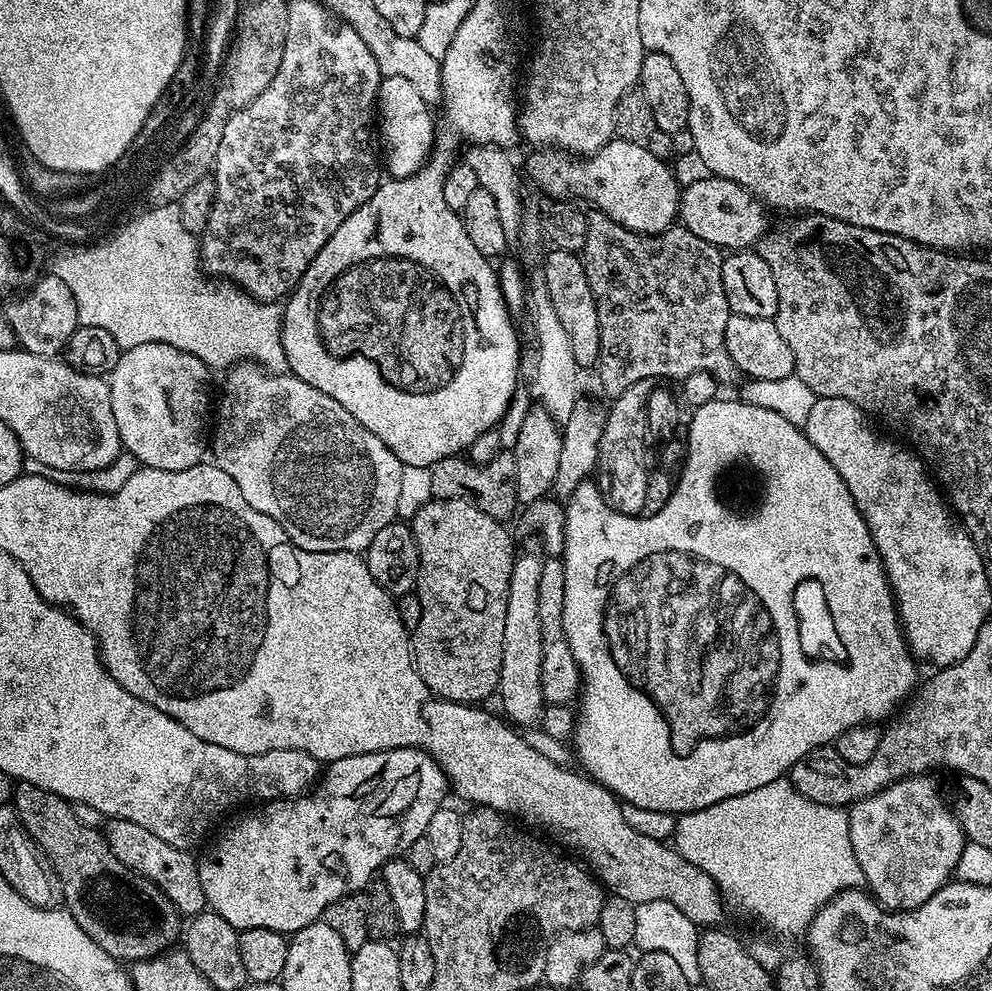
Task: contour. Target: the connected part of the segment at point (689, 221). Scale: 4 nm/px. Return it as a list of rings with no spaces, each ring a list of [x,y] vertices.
[[[710,175],[705,180],[686,185],[680,193],[678,213],[683,227],[689,228],[698,238],[715,244],[721,250],[748,250],[759,245],[764,233],[769,231],[768,212],[763,200],[750,190],[738,186],[721,176]]]

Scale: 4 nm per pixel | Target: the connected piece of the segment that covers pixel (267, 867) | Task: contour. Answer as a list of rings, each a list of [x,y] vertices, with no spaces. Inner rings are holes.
[[[395,748],[394,750],[382,750],[370,754],[358,754],[350,758],[331,761],[323,769],[318,783],[307,794],[301,794],[295,798],[281,798],[261,803],[256,813],[248,812],[240,816],[208,849],[198,860],[198,878],[202,882],[202,894],[204,903],[213,912],[217,912],[230,926],[238,930],[246,928],[265,928],[275,932],[291,934],[302,930],[302,926],[310,926],[317,923],[324,915],[324,908],[330,906],[330,902],[338,902],[344,896],[350,896],[353,892],[363,892],[369,886],[372,875],[383,869],[387,860],[403,857],[414,842],[424,835],[426,826],[430,822],[434,810],[438,810],[444,803],[444,795],[449,795],[450,785],[448,777],[440,769],[440,763],[433,758],[429,752],[423,752],[420,748]]]

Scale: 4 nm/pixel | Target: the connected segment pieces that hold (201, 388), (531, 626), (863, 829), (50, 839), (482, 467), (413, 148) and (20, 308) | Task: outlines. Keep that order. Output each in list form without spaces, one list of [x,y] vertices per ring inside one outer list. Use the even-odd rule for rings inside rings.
[[[144,342],[139,346],[123,349],[117,365],[108,375],[111,409],[123,449],[135,456],[143,467],[152,469],[186,470],[200,464],[206,456],[206,426],[208,424],[209,427],[212,416],[208,375],[210,370],[201,359],[178,350],[169,343]]]
[[[521,551],[510,574],[510,594],[506,598],[506,634],[502,634],[502,670],[498,697],[504,707],[503,715],[516,726],[536,726],[541,723],[546,707],[542,694],[542,622],[538,620],[538,586],[542,578],[545,557],[536,552]]]
[[[932,774],[907,776],[905,780],[894,782],[847,809],[850,844],[854,846],[858,866],[862,866],[864,884],[885,909],[893,912],[911,912],[926,903],[938,889],[953,879],[958,858],[962,858],[966,843],[964,831],[946,800],[944,804],[944,796],[934,777]]]
[[[22,780],[15,785],[10,804],[16,809],[20,824],[28,831],[33,842],[48,855],[52,869],[58,874],[64,891],[63,907],[74,918],[74,922],[78,922],[78,926],[82,926],[82,930],[86,930],[86,934],[90,934],[90,938],[94,938],[94,942],[106,950],[106,954],[121,962],[139,962],[171,949],[175,945],[172,943],[181,939],[182,917],[174,902],[166,898],[166,894],[154,882],[122,866],[122,862],[114,858],[110,846],[104,841],[103,831],[82,826],[76,817],[75,807],[69,801],[42,786]]]
[[[500,451],[495,458],[485,464],[474,464],[471,460],[463,455],[457,454],[447,456],[438,462],[434,462],[429,468],[431,477],[431,487],[433,497],[438,500],[471,500],[474,506],[478,506],[478,510],[482,510],[486,514],[490,514],[490,518],[501,522],[508,522],[508,519],[515,514],[520,499],[518,498],[518,469],[516,468],[516,460],[511,451]]]
[[[385,76],[381,79],[376,120],[382,160],[387,173],[393,179],[409,177],[410,174],[416,173],[431,155],[435,145],[436,125],[434,126],[429,108],[429,101],[422,98],[406,78]]]
[[[45,274],[36,285],[34,284],[20,294],[25,296],[17,295],[12,298],[17,300],[10,301],[2,308],[2,315],[10,322],[10,330],[14,330],[17,345],[23,351],[56,358],[63,353],[68,340],[80,324],[78,306],[74,306],[74,294],[70,294],[70,286],[66,286],[62,278]]]

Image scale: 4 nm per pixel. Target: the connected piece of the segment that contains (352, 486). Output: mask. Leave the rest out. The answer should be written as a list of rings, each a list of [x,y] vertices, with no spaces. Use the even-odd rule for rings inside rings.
[[[251,362],[232,365],[227,369],[225,376],[228,377],[224,380],[224,393],[220,396],[220,405],[217,403],[214,408],[216,433],[212,432],[210,436],[210,456],[219,468],[226,470],[226,474],[234,478],[238,490],[242,490],[242,498],[246,498],[246,502],[250,502],[254,510],[262,510],[262,514],[274,518],[274,522],[278,522],[278,526],[282,526],[282,530],[286,530],[289,538],[298,546],[302,546],[302,550],[359,553],[367,550],[370,542],[374,542],[374,534],[378,534],[382,526],[391,524],[397,519],[398,498],[401,493],[404,468],[399,458],[384,445],[382,438],[370,434],[370,430],[366,430],[366,426],[362,426],[362,422],[354,418],[354,414],[349,414],[339,402],[334,402],[330,394],[322,394],[322,390],[302,382],[297,376],[270,372],[267,368],[261,368],[260,365]]]

